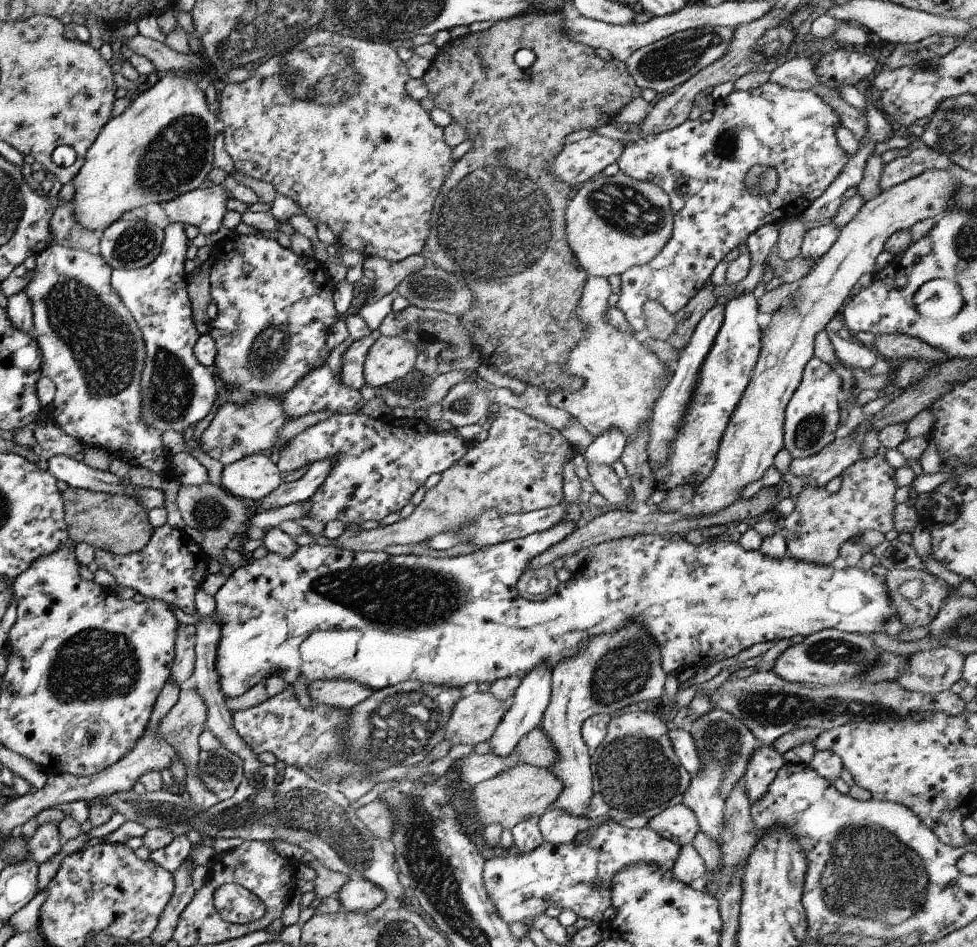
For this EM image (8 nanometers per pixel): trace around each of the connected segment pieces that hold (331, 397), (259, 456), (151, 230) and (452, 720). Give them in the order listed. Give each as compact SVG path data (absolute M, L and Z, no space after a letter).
M348 335L337 347L330 350L330 355L324 363L300 378L292 390L282 394L280 407L286 419L295 419L305 416L305 414L311 414L311 412L325 412L325 410L340 415L359 414L365 400L361 398L359 391L343 386L338 377L341 353L352 342L353 340Z
M253 453L223 465L218 486L246 503L258 501L281 484L279 473L267 453Z
M121 216L103 229L97 253L112 269L140 269L157 258L163 237L164 232L159 227L152 226L145 219L129 219L127 216Z
M474 692L454 702L448 719L444 724L443 739L449 742L450 747L457 744L479 744L485 742L493 734L499 719L506 711L508 703L500 701L491 696L488 692Z

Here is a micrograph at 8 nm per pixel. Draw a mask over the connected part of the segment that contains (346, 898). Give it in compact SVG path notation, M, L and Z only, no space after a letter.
M361 879L345 881L336 897L340 906L347 911L367 912L379 907L386 898L386 894L376 884L367 879Z

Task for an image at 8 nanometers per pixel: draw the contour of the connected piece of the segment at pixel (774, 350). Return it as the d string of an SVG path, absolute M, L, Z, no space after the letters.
M929 169L912 179L904 180L882 191L872 199L865 200L851 220L840 228L827 252L816 258L807 274L800 278L797 288L790 294L787 302L771 313L769 323L764 330L760 331L760 349L756 363L750 370L749 382L733 412L729 415L729 420L721 435L714 467L709 476L694 488L694 493L690 498L693 505L691 515L700 517L719 512L734 500L741 498L737 496L737 490L749 482L759 483L765 469L772 465L773 456L782 449L784 408L801 380L805 363L811 358L817 332L823 331L825 324L839 315L848 299L851 286L857 282L859 276L865 272L874 273L875 257L882 251L888 236L897 231L909 230L919 220L943 214L948 208L947 204L953 200L954 190L957 187L959 187L959 179L951 176L949 169L947 171Z

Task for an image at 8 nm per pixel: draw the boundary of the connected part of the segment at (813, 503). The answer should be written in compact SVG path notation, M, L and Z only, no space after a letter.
M882 453L855 461L841 475L839 489L828 493L814 486L803 488L794 509L787 517L777 518L778 524L787 530L786 552L792 560L829 565L838 556L837 550L852 536L861 536L865 530L877 530L881 534L893 529L892 512L895 508L893 493L894 470Z

